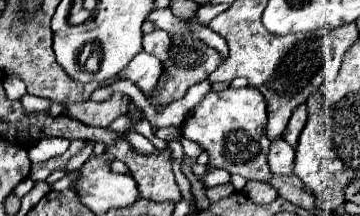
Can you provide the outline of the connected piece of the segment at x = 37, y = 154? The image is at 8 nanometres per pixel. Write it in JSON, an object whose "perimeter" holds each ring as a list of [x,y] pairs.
{"perimeter":[[[43,138],[41,142],[37,142],[29,150],[29,158],[33,162],[43,162],[43,160],[49,160],[53,156],[63,154],[67,148],[69,148],[69,140],[67,138]]]}

